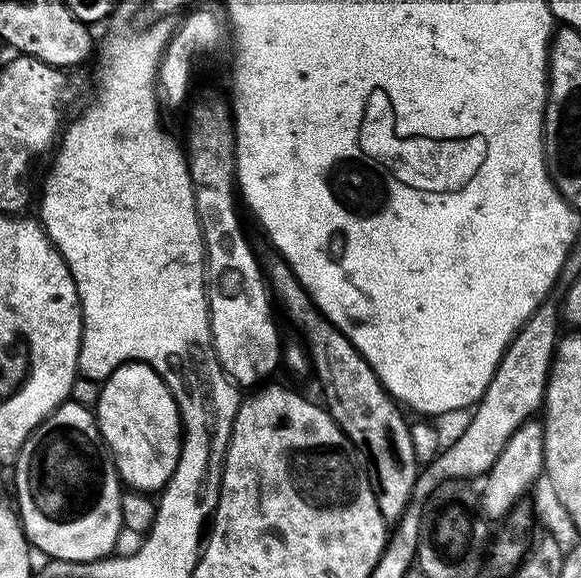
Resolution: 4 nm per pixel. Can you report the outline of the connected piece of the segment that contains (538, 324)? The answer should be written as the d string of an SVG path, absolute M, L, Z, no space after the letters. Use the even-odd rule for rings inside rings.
M545 298L511 339L490 384L476 403L472 411L474 414L465 430L447 450L445 448L438 453L418 473L411 495L414 501L417 499L421 502L429 498L432 491L445 481L469 480L467 478L471 476L486 475L500 455L501 448L508 442L509 436L523 422L534 417L536 410L538 413L544 403L551 363L554 361L554 351L559 339L557 330L559 322L561 323L561 304L554 298Z

